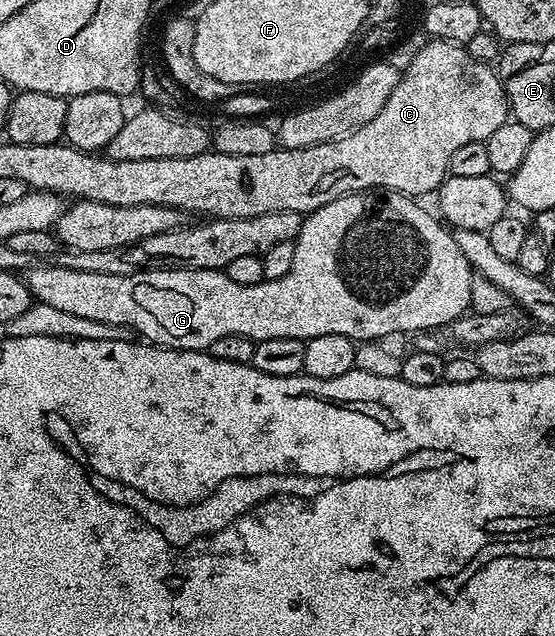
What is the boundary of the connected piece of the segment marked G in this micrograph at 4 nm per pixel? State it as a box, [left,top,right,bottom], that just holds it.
[27,188,475,352]

